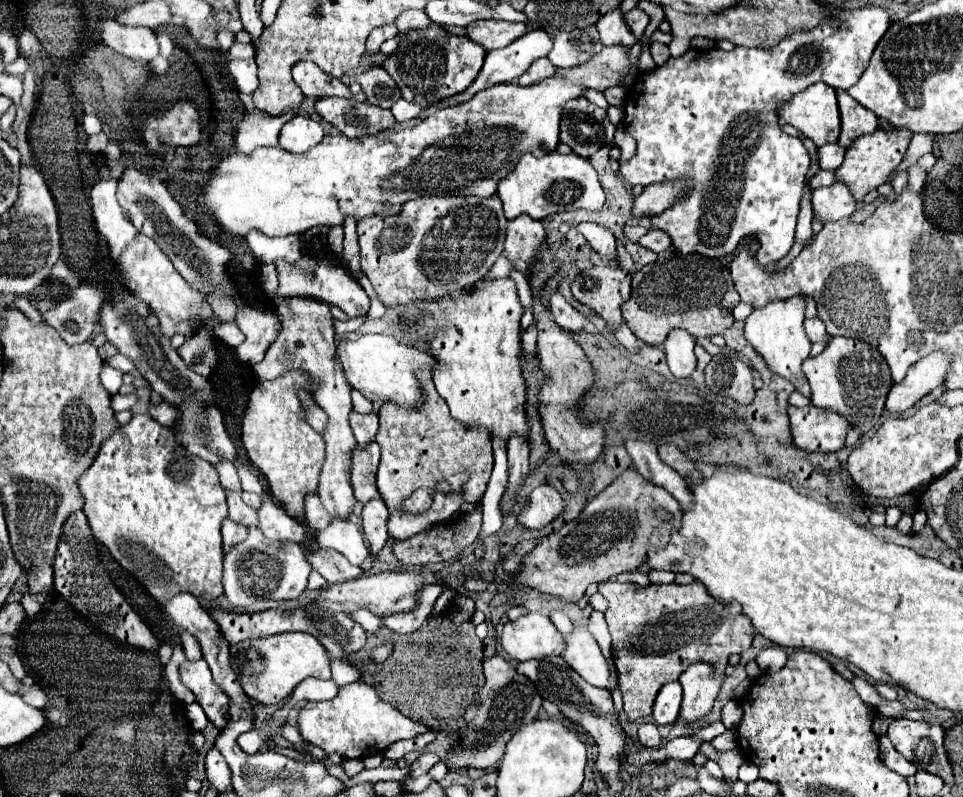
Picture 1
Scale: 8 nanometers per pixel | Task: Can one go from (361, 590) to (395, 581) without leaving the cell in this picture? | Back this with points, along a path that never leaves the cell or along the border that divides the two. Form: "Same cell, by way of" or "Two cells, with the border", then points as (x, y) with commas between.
Same cell, by way of (378, 583)

